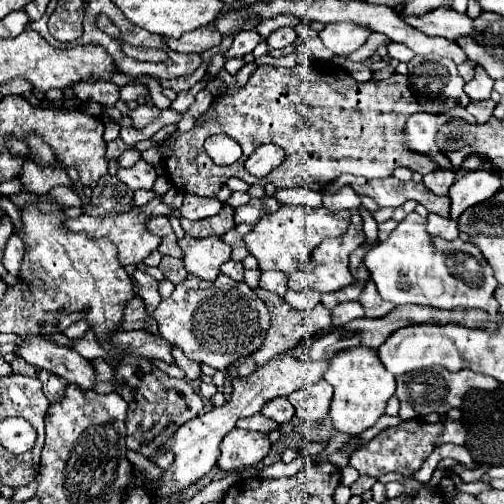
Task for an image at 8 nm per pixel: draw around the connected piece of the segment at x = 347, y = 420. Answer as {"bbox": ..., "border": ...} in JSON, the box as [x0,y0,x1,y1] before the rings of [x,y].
{"bbox":[323,347,395,435],"border":[[[351,347],[339,351],[323,373],[323,379],[333,385],[335,395],[331,401],[331,421],[341,433],[357,435],[371,427],[383,413],[387,399],[395,393],[395,377],[381,363],[377,349],[371,347]]]}

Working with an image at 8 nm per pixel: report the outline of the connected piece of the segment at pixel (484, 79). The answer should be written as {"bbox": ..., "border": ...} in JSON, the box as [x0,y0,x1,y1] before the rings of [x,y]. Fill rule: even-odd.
{"bbox":[465,65,493,101],"border":[[[475,65],[475,77],[465,83],[465,93],[471,97],[471,101],[487,101],[493,91],[493,79],[481,69],[481,65]]]}

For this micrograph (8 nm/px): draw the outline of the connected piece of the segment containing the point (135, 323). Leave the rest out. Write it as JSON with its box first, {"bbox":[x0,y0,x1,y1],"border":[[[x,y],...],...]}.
{"bbox":[123,297,147,331],"border":[[[133,297],[127,307],[125,307],[125,317],[123,317],[123,331],[133,331],[133,329],[145,329],[147,325],[147,307],[141,297]]]}

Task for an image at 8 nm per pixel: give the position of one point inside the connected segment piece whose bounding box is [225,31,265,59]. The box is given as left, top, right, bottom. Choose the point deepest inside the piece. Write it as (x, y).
(246, 41)

